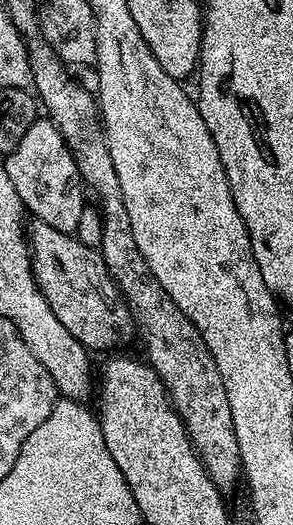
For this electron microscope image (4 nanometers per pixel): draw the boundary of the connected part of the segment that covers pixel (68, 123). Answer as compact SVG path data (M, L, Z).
M39 43L39 46L30 50L31 55L31 77L33 87L37 92L38 100L47 108L46 116L61 131L73 159L77 163L77 171L83 176L84 186L91 189L99 196L98 208L102 213L103 230L101 241L98 247L103 254L105 263L111 272L111 278L115 281L116 287L123 293L127 306L131 308L131 314L135 317L135 325L138 334L142 337L143 345L147 348L145 360L152 369L157 371L161 383L167 392L167 398L171 406L177 411L177 415L183 420L183 426L191 440L191 446L201 459L209 479L213 481L220 493L227 495L235 484L241 481L241 455L237 447L237 431L233 431L233 411L229 411L229 395L225 395L225 383L221 383L221 371L217 371L217 363L213 363L213 355L209 355L209 347L201 339L197 327L189 323L185 311L169 299L165 287L157 283L153 271L149 271L149 263L137 251L137 239L133 239L133 227L129 223L129 211L125 211L125 203L121 195L121 183L117 183L117 171L113 171L113 159L109 159L107 140L103 138L103 126L99 115L99 106L94 92L91 93L83 85L78 85L70 77L68 66L59 60L59 56L52 51L51 46L46 43Z

